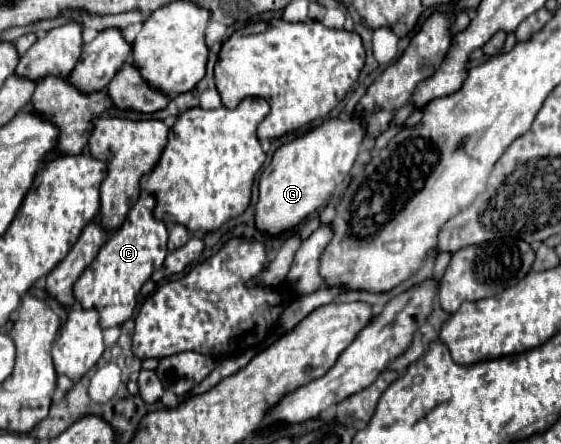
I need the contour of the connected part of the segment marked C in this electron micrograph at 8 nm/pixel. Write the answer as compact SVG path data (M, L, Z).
M141 193L139 201L129 209L123 225L111 231L99 255L93 259L89 269L83 271L73 287L75 299L83 305L83 309L99 311L99 325L103 329L123 325L133 315L139 289L145 281L149 281L153 271L161 267L167 255L167 227L163 221L153 217L153 207L155 197L149 193Z

